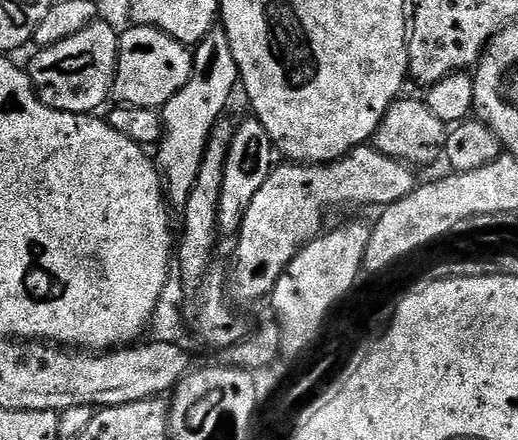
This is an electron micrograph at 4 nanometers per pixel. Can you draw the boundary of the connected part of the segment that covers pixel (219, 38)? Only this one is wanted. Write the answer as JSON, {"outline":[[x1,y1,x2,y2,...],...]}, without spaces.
{"outline":[[216,27,204,35,199,45,193,46,194,62,192,63,192,75,184,87,168,103,162,106,162,139,156,146,156,164,164,178,164,189,168,194,168,201,175,210,185,210,188,203,188,195,194,186,196,175,200,175,200,167,204,163,204,151,210,141,210,132,223,120,226,108,230,105,230,96,240,85,236,59,232,59,232,47,228,43,228,35,225,29]]}

